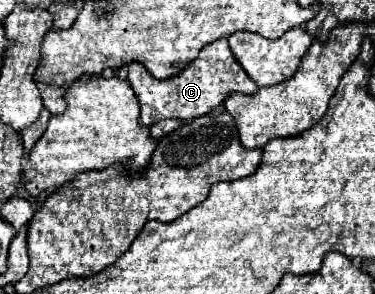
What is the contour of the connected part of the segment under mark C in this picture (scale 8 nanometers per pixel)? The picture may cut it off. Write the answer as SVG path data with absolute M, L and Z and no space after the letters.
M217 39L209 45L205 45L199 53L199 57L187 65L179 75L157 81L147 73L147 69L141 63L131 63L129 65L129 85L133 87L139 105L141 105L141 125L153 125L163 119L181 119L189 121L201 115L207 115L215 107L223 105L227 95L231 93L243 93L243 95L255 95L257 85L251 81L251 77L243 71L243 67L235 61L227 39Z

